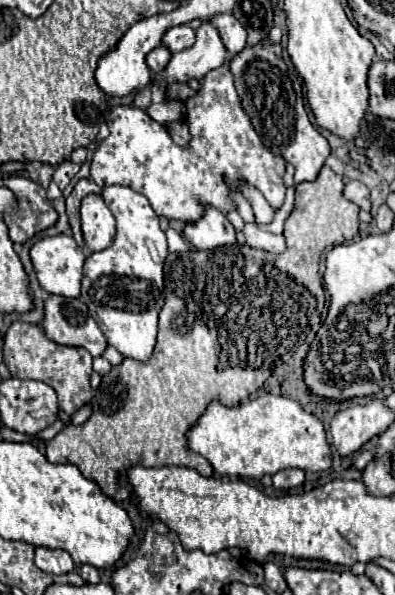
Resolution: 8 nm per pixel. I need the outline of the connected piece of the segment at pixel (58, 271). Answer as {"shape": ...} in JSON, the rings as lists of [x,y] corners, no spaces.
{"shape":[[[55,235],[55,237],[43,237],[31,247],[31,261],[33,269],[37,271],[39,285],[51,293],[51,295],[63,295],[67,299],[77,299],[81,295],[81,281],[85,277],[83,265],[87,261],[87,255],[83,253],[83,247],[73,239],[73,235]]]}

